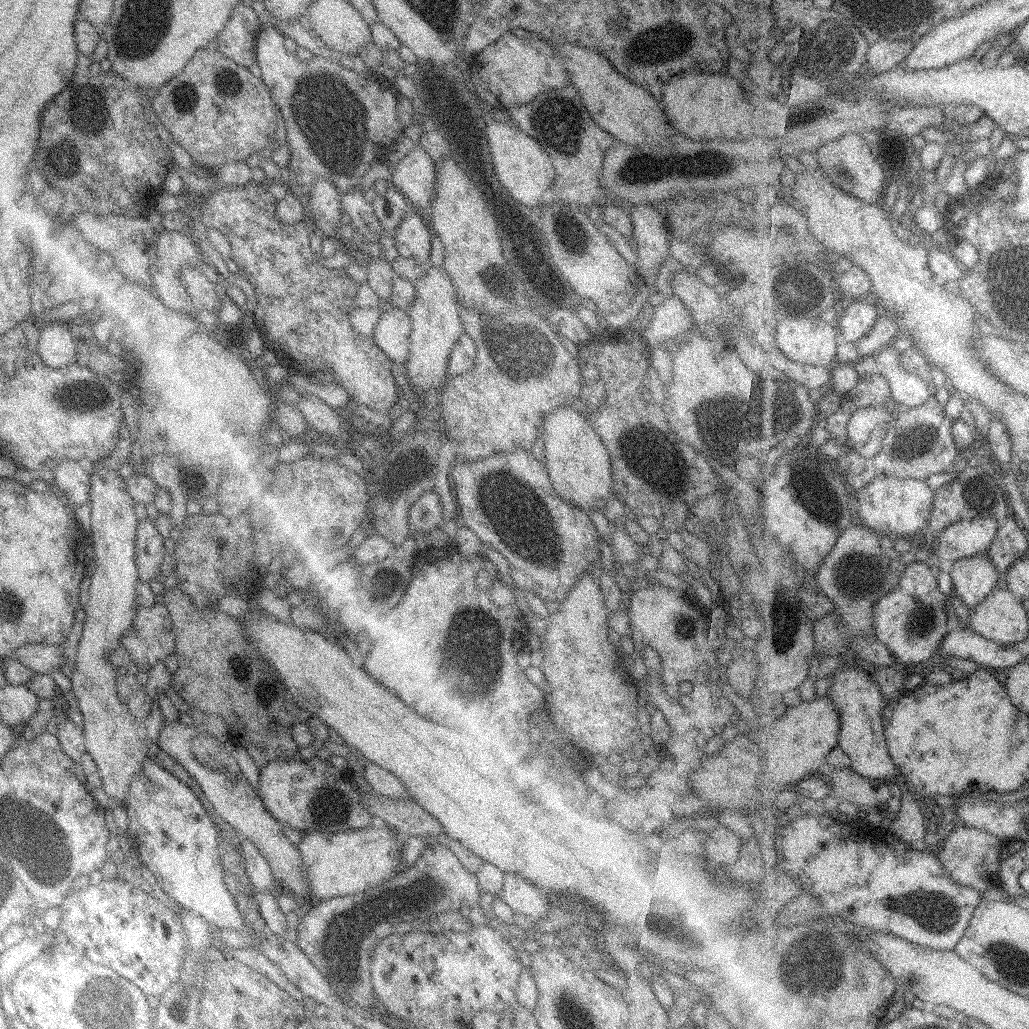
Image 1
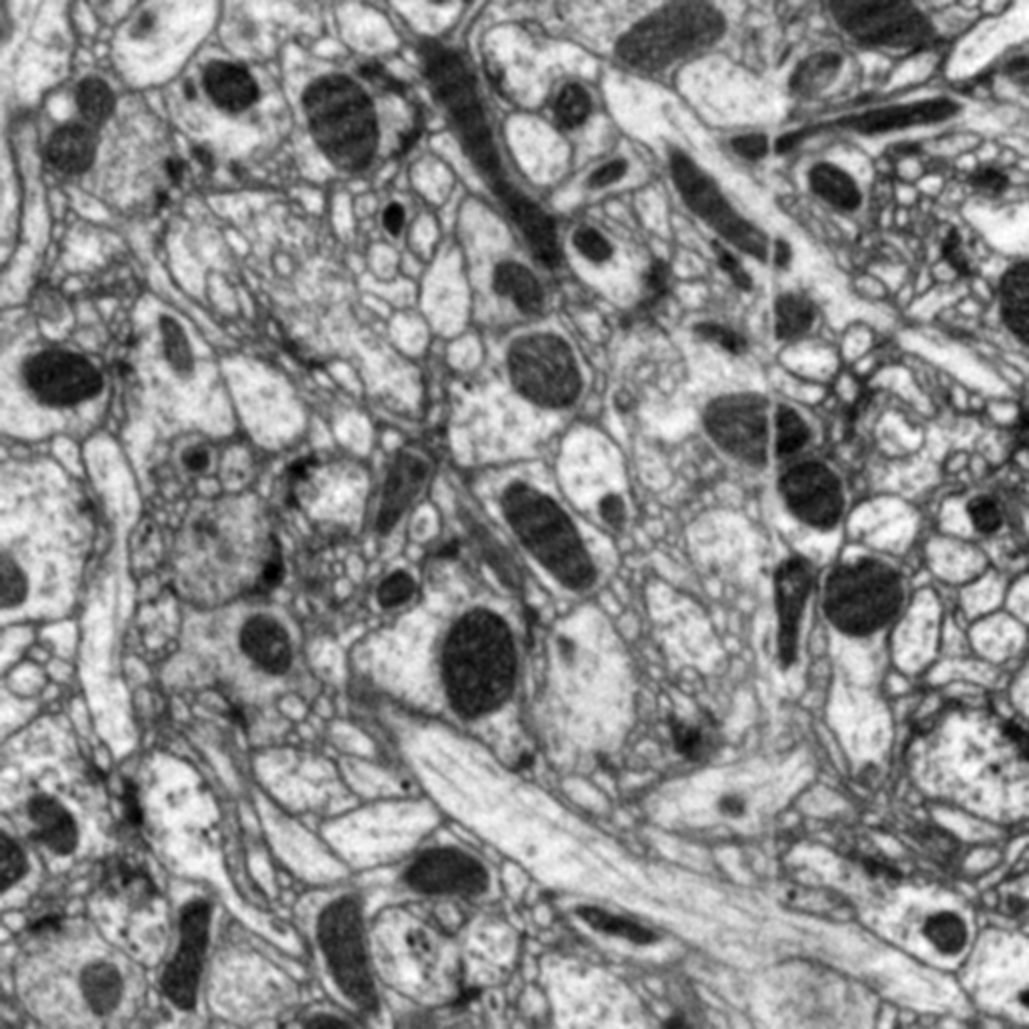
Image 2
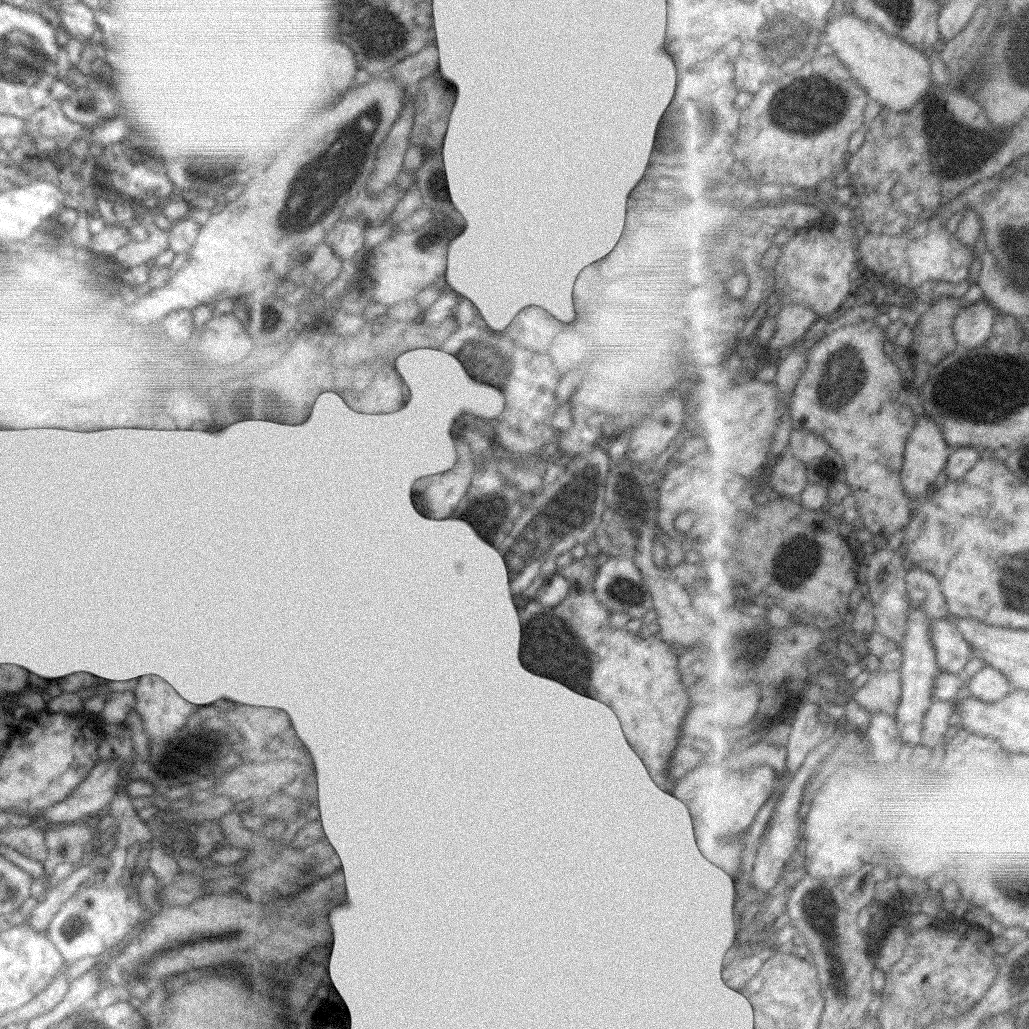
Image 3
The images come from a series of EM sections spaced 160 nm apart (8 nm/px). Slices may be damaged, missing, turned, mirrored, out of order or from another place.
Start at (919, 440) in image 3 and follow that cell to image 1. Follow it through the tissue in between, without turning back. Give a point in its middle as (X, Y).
(118, 743)

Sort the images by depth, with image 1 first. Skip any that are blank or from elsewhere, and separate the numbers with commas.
1, 2, 3

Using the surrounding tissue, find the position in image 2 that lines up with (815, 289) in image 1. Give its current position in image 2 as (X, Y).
(818, 311)

